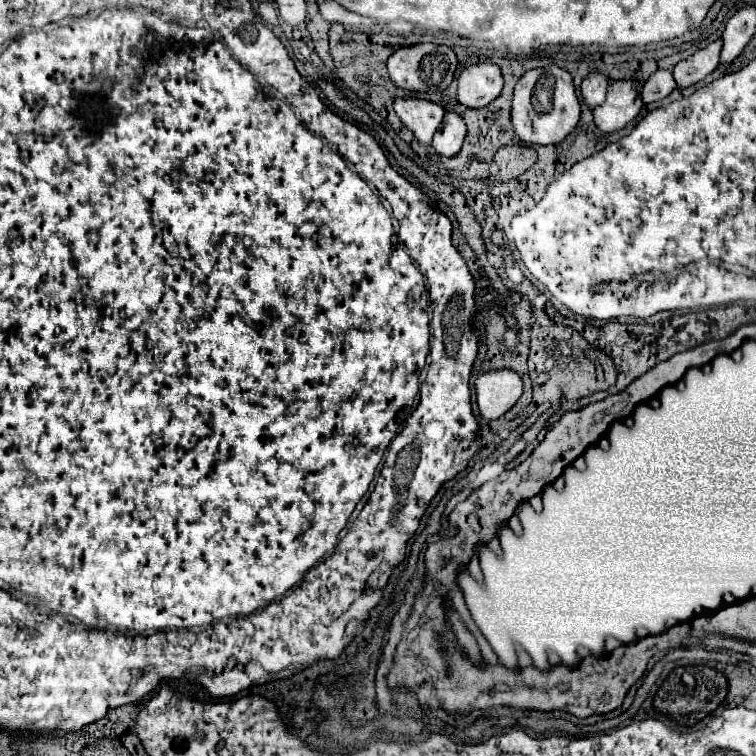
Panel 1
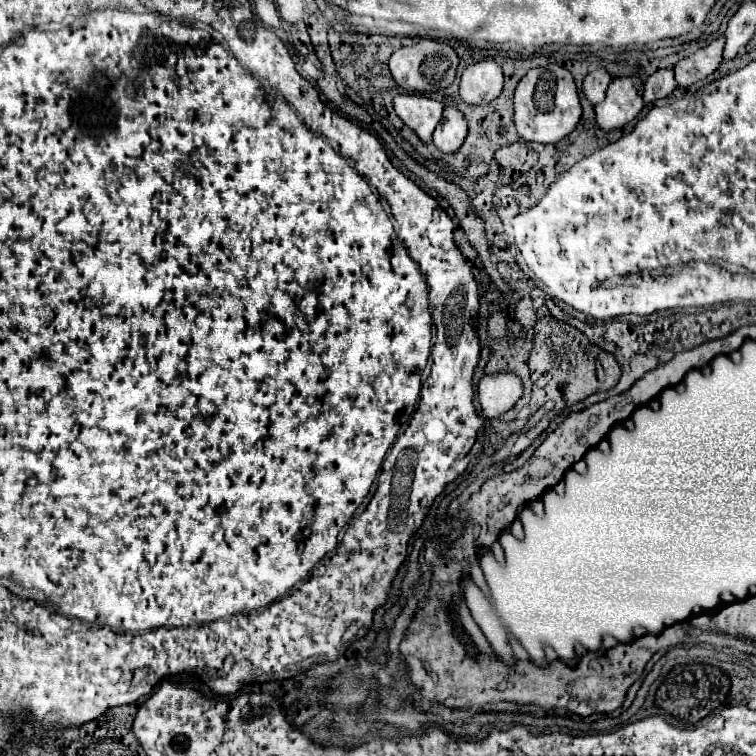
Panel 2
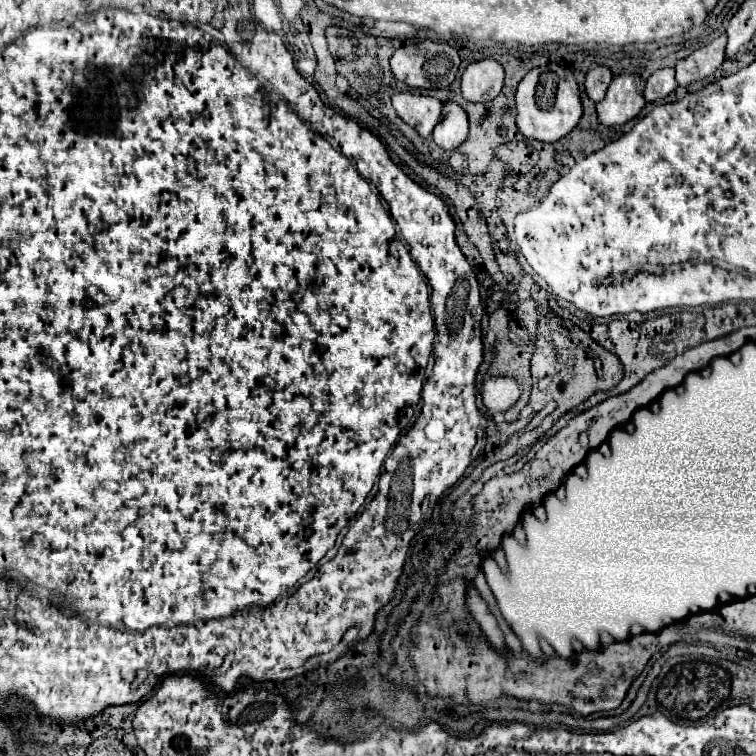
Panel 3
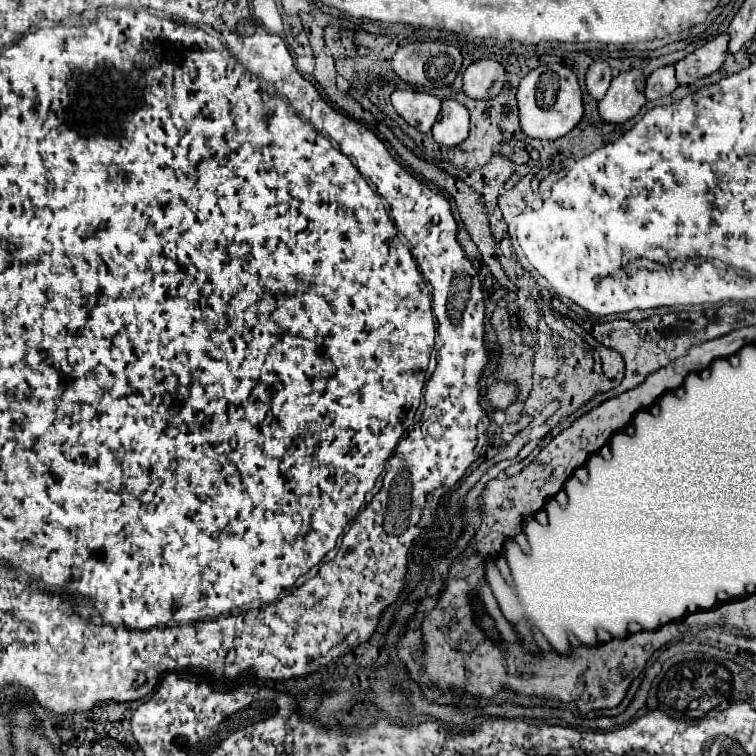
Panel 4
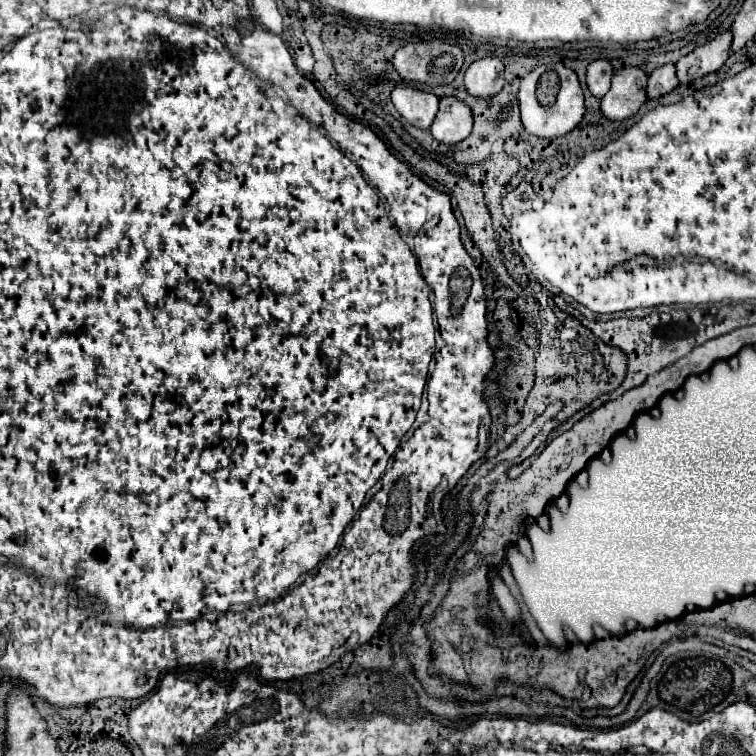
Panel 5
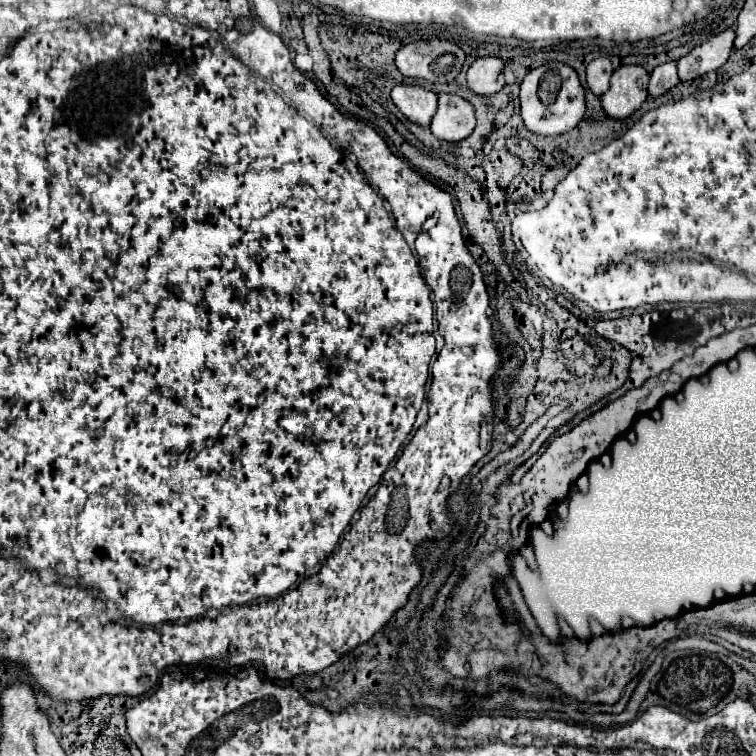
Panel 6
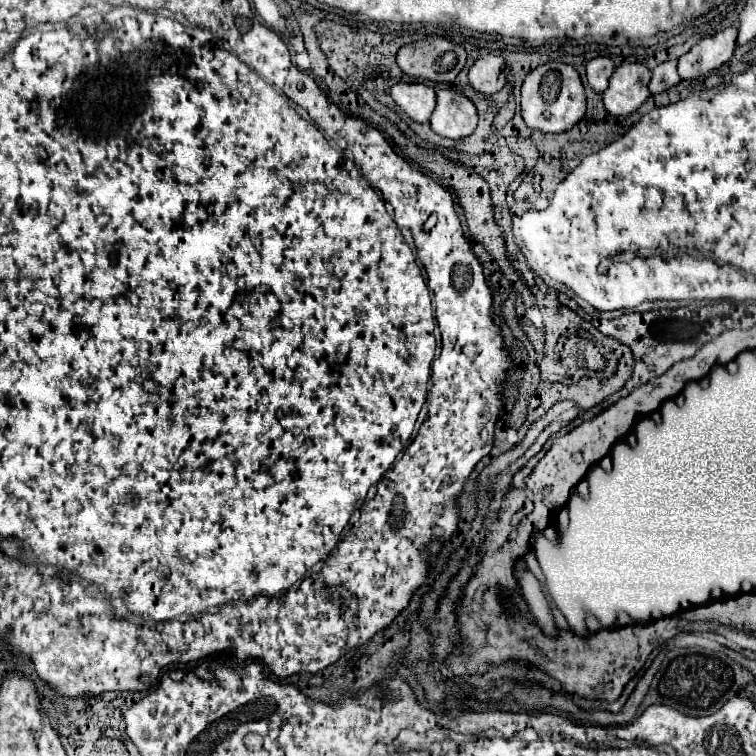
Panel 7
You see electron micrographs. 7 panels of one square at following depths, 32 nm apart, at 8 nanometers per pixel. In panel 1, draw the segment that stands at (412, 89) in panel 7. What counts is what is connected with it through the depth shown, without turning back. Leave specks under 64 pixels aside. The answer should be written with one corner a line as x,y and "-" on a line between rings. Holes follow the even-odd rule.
396,98
394,110
402,124
414,132
414,138
422,146
432,144
432,138
444,118
444,108
440,104
418,98

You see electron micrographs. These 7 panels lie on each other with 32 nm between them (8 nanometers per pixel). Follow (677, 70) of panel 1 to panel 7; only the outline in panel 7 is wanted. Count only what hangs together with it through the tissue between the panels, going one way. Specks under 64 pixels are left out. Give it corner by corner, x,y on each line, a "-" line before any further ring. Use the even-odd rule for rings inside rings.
726,28
700,44
696,44
688,54
678,60
678,74
682,80
698,78
710,70
720,68
730,60
736,46
736,28

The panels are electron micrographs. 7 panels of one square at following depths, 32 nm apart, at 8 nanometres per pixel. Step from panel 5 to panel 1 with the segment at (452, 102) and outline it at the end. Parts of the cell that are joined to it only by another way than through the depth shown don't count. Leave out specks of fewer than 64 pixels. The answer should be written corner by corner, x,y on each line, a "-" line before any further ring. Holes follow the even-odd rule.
446,112
446,116
442,120
442,126
436,132
434,142
432,142
436,154
446,156
446,158
456,156
462,148
464,134
466,134
466,126
464,126
462,118
456,112

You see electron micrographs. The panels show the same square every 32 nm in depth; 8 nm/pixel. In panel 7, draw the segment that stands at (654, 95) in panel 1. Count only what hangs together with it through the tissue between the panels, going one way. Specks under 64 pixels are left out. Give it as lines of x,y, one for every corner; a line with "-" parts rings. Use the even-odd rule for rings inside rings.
668,60
654,68
652,80
650,80
650,92
660,94
660,92
676,86
678,82
680,82
680,76
676,72
676,60

